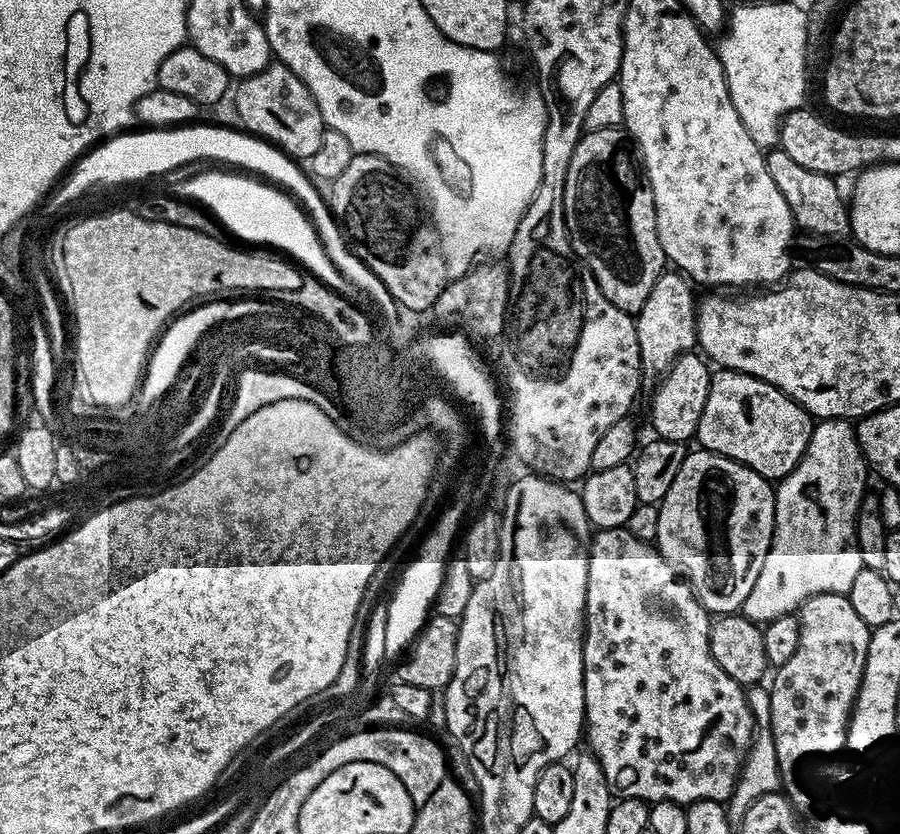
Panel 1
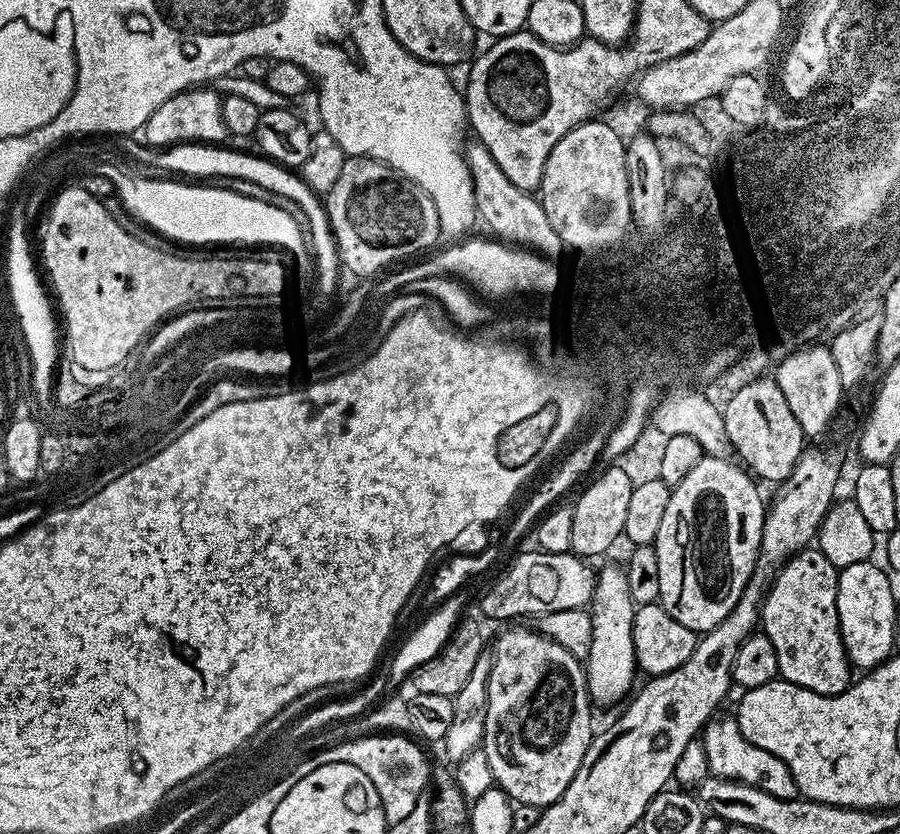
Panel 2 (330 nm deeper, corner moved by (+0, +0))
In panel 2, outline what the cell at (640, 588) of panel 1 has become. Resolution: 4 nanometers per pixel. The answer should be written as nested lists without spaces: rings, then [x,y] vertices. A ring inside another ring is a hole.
[[[720,714],[709,720],[702,729],[702,743],[711,775],[721,780],[737,780],[740,784],[761,788],[766,794],[774,794],[774,798],[791,800],[797,795],[796,783],[792,780],[786,762],[749,742],[742,734],[735,715]]]

